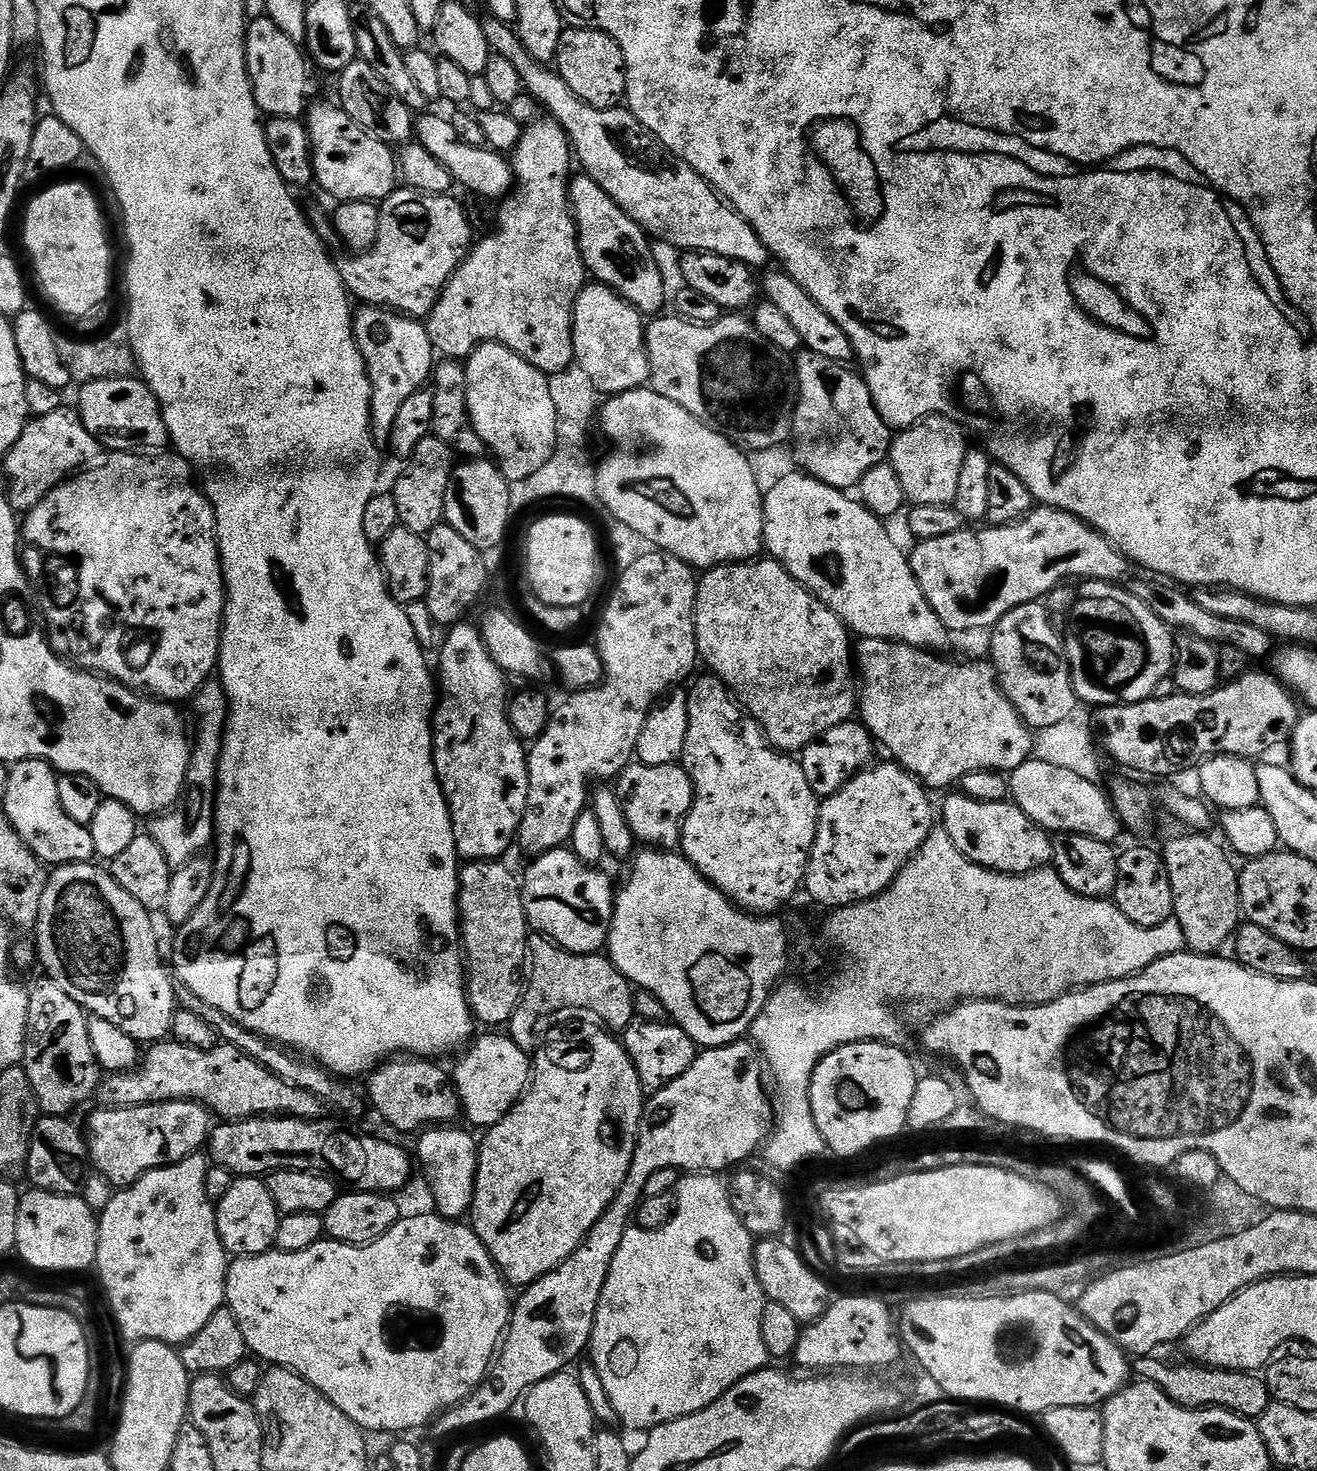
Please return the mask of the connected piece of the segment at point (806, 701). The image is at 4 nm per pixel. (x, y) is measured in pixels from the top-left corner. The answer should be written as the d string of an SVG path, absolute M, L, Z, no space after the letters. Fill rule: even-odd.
M757 558L742 564L720 564L717 568L707 569L699 577L696 585L696 637L698 638L700 660L712 667L709 669L723 682L724 687L732 693L736 703L759 724L769 744L785 754L799 753L808 745L814 743L815 740L819 740L822 734L826 734L826 730L851 721L857 715L858 672L854 667L854 640L850 635L849 628L840 621L838 614L834 614L834 610L830 610L817 596L810 594L810 590L803 588L774 559Z

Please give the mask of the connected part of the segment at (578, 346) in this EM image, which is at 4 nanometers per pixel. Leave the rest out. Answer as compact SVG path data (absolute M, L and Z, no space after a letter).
M585 283L584 288L578 294L572 315L575 363L582 370L586 370L586 375L594 381L594 386L598 386L601 394L615 394L643 388L649 383L652 374L652 366L648 361L648 343L644 340L645 331L645 317L641 316L635 306L626 302L605 284Z

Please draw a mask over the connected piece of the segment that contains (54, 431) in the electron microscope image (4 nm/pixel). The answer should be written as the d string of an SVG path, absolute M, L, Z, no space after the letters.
M62 406L54 414L29 419L18 442L3 457L4 476L8 479L6 491L10 506L18 514L27 514L50 490L77 475L81 470L95 465L101 459L101 444L82 422L79 411Z

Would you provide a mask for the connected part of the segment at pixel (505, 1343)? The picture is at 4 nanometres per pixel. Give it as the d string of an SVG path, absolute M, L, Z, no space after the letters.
M737 1042L734 1044L727 1044L726 1046L722 1046L721 1048L705 1048L705 1049L703 1049L703 1051L701 1051L699 1053L699 1055L697 1055L695 1062L693 1062L693 1064L690 1066L690 1070L686 1070L686 1074L682 1074L682 1078L674 1078L674 1082L670 1082L670 1086L666 1086L662 1090L653 1092L653 1093L651 1093L651 1095L649 1095L647 1097L646 1103L644 1105L644 1117L642 1117L642 1119L640 1120L640 1137L638 1137L636 1139L636 1149L634 1150L634 1158L630 1162L630 1170L626 1174L626 1178L622 1182L622 1186L618 1190L618 1194L612 1200L612 1205L609 1206L609 1208L607 1208L607 1210L602 1214L602 1218L600 1218L598 1220L598 1222L596 1223L596 1225L594 1227L592 1227L588 1237L586 1237L586 1239L584 1239L583 1242L580 1243L580 1249L578 1249L577 1252L574 1253L574 1255L572 1255L569 1260L567 1260L566 1262L562 1262L550 1274L546 1274L545 1276L543 1276L542 1279L536 1280L535 1282L533 1282L533 1284L529 1284L527 1288L523 1289L521 1296L524 1296L524 1297L522 1297L521 1300L517 1299L515 1301L514 1307L512 1309L512 1318L508 1325L508 1331L502 1341L502 1347L499 1349L498 1355L488 1373L487 1381L485 1383L481 1384L480 1387L477 1388L476 1391L472 1393L472 1395L468 1396L467 1399L464 1400L463 1404L459 1404L456 1407L449 1409L447 1412L444 1413L443 1416L439 1417L439 1419L437 1419L435 1421L434 1429L436 1428L436 1432L438 1435L448 1436L451 1434L451 1432L464 1432L467 1430L467 1428L476 1428L479 1426L479 1424L488 1424L491 1422L491 1420L496 1420L499 1418L499 1416L506 1415L507 1412L510 1411L511 1408L515 1406L515 1404L517 1407L517 1405L519 1405L521 1403L521 1401L523 1401L524 1397L527 1396L529 1390L531 1388L533 1388L533 1386L535 1386L538 1382L542 1382L543 1380L545 1380L546 1378L550 1378L551 1376L557 1376L557 1374L559 1374L562 1371L565 1371L565 1369L567 1369L569 1367L567 1364L574 1363L573 1365L575 1365L577 1363L577 1361L579 1361L581 1359L581 1357L579 1358L579 1356L582 1355L583 1352L585 1355L586 1349L589 1347L589 1345L591 1345L591 1342L592 1342L592 1331L594 1330L594 1318L596 1317L596 1311L598 1310L598 1302L602 1298L602 1286L606 1286L606 1278L610 1274L610 1266L614 1262L614 1254L618 1254L618 1246L622 1246L622 1238L624 1237L624 1235L626 1235L626 1233L628 1233L628 1229L629 1229L630 1225L633 1223L634 1217L636 1215L636 1207L638 1207L640 1205L640 1201L643 1200L645 1197L644 1191L646 1190L646 1178L650 1178L650 1174L658 1174L658 1170L670 1170L671 1168L675 1168L676 1171L681 1174L724 1174L724 1171L726 1171L727 1168L733 1167L732 1169L735 1169L737 1166L740 1166L740 1165L735 1166L735 1164L740 1164L743 1162L743 1160L750 1159L751 1156L755 1154L755 1152L757 1155L757 1153L759 1153L761 1151L761 1149L763 1149L764 1145L768 1143L768 1137L771 1136L772 1129L774 1127L774 1116L773 1116L773 1113L770 1111L770 1100L769 1100L769 1097L768 1097L768 1100L766 1097L764 1097L764 1076L765 1076L765 1080L766 1080L766 1072L765 1072L765 1069L762 1067L762 1060L761 1060L761 1057L758 1055L757 1049L755 1047L753 1047L753 1045L751 1043Z

